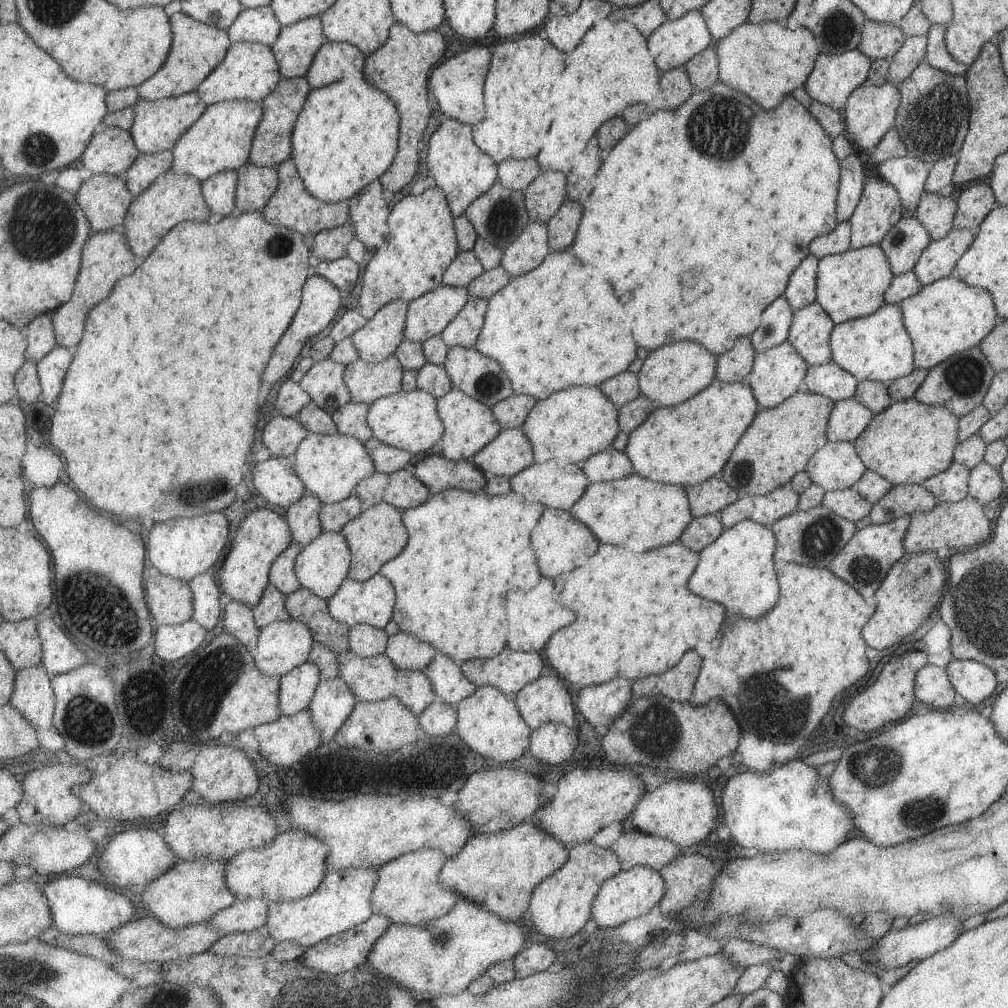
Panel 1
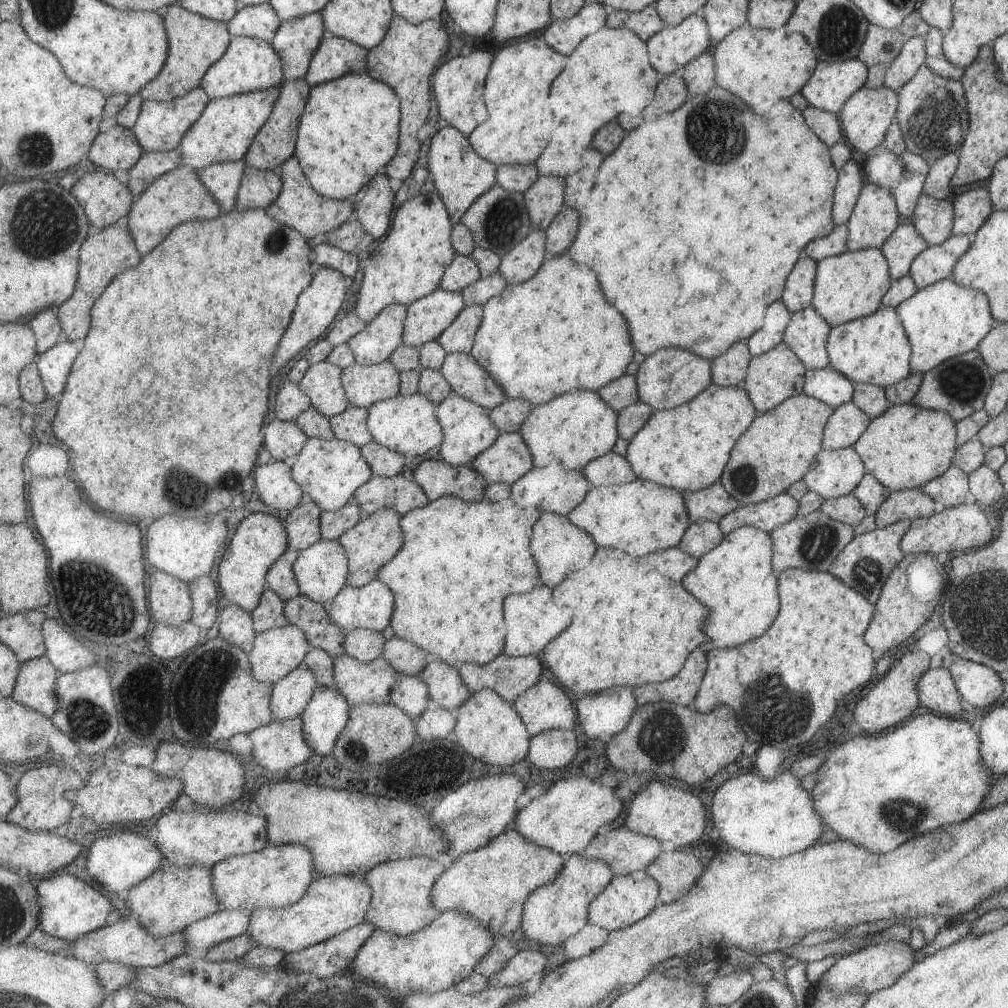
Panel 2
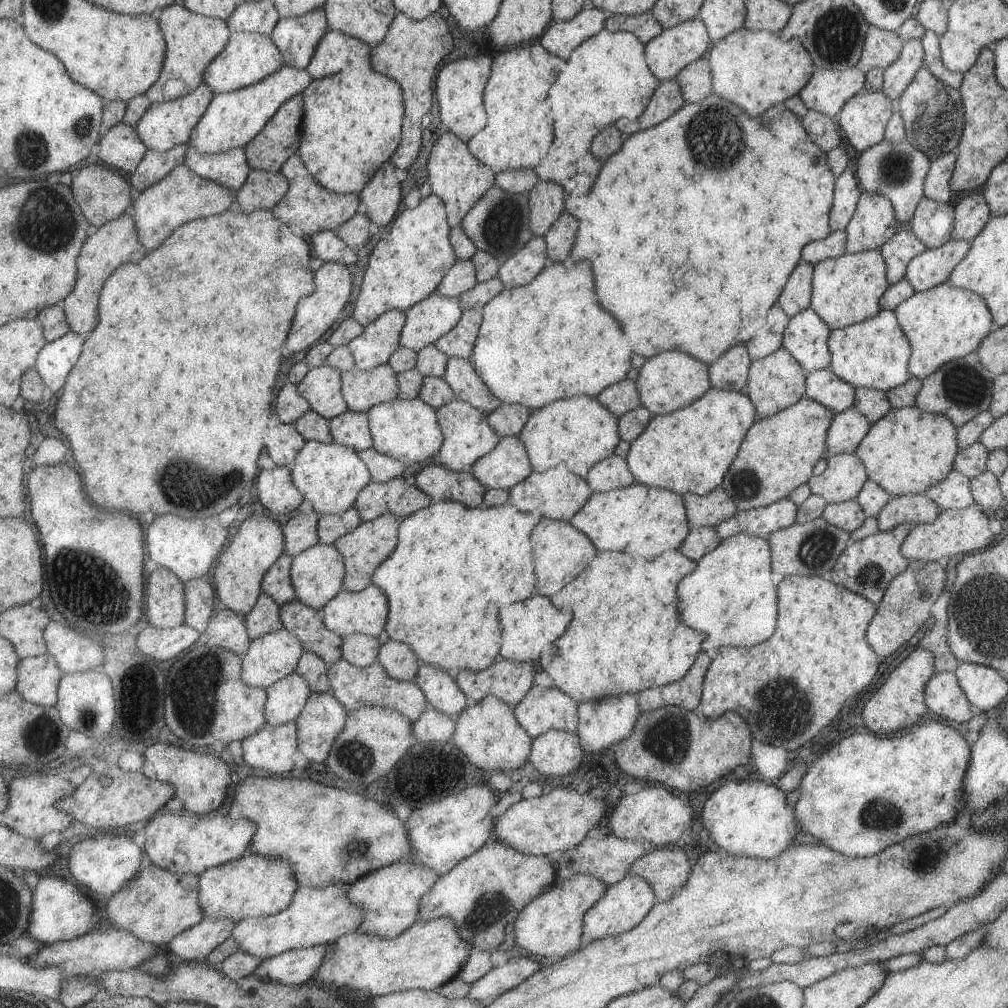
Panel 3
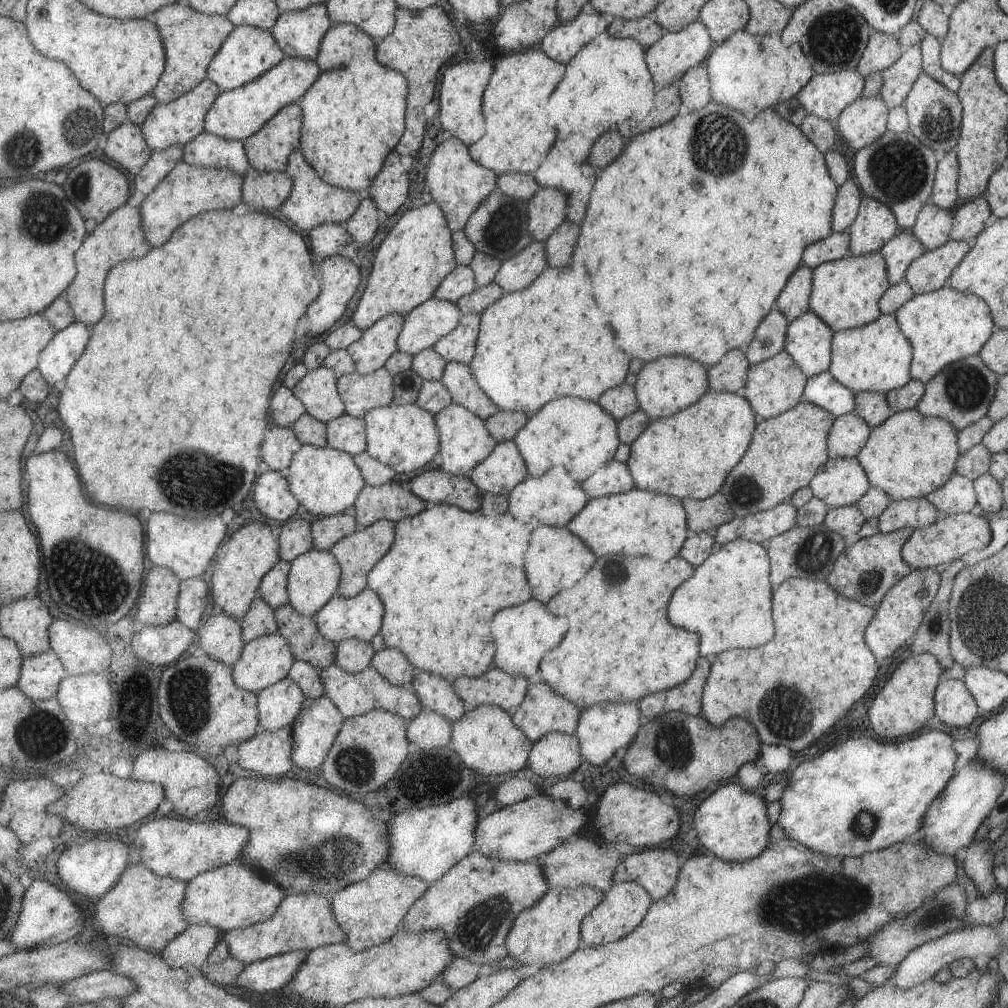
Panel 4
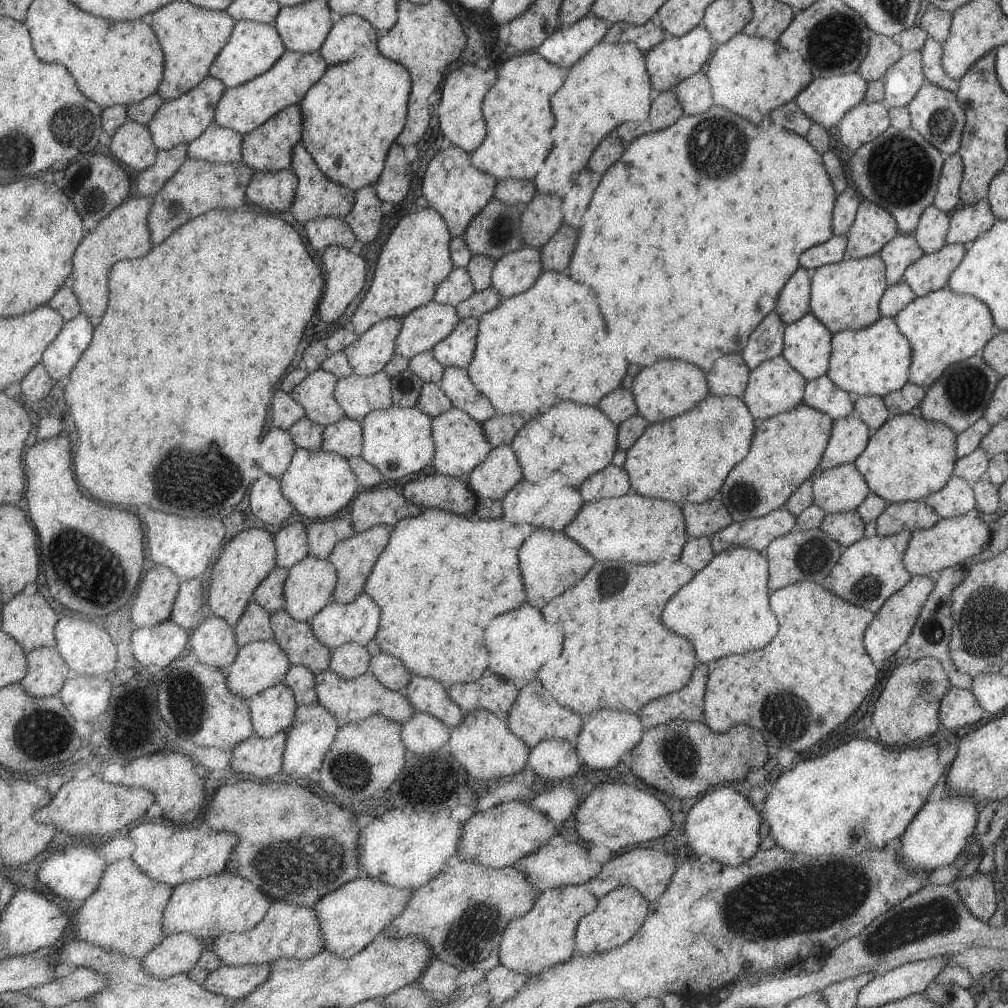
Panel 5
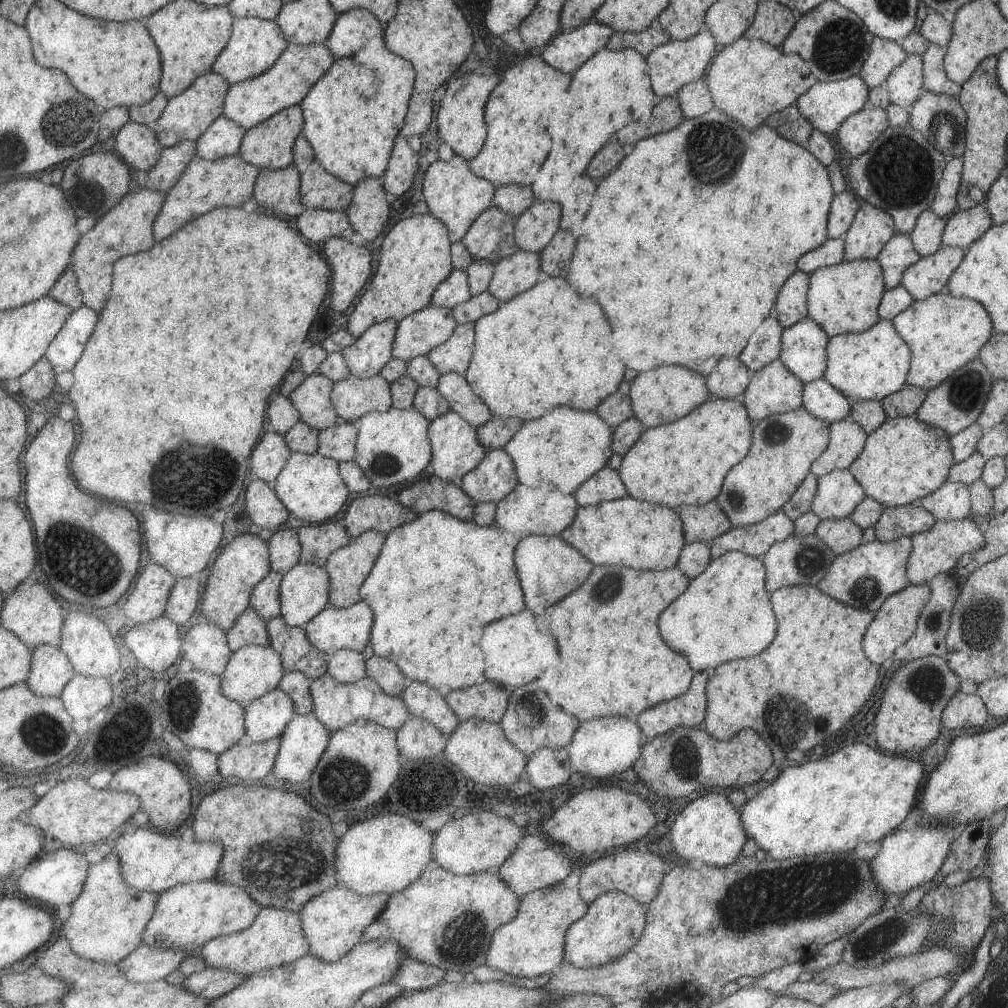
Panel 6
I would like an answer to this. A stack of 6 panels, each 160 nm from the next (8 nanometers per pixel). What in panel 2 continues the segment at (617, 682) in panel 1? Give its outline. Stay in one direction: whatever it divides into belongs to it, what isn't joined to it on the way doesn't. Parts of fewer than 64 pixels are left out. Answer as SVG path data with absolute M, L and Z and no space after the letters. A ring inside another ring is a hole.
M611 687L607 691L577 696L575 712L587 738L602 743L606 736L621 732L629 722L636 703L632 688Z

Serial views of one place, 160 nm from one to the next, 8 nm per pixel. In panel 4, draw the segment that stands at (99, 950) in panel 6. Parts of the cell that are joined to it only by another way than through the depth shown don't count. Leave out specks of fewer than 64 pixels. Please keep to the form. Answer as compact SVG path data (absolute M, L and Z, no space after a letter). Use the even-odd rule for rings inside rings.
M143 862L131 863L119 882L96 904L95 922L109 941L122 941L161 955L166 946L190 925L182 904L188 883L155 874Z

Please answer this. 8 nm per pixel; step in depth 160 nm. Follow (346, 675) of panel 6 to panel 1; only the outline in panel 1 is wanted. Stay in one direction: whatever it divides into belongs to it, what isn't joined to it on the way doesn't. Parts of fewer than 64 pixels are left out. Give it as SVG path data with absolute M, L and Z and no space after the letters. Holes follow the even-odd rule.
M358 624L348 627L348 650L360 657L376 657L385 650L387 634L383 629Z

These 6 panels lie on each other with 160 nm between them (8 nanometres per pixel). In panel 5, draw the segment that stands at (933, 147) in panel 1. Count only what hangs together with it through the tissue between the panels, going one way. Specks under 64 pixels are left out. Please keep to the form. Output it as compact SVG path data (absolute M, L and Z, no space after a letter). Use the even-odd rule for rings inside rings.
M925 80L906 107L910 116L910 126L931 146L935 146L943 156L958 152L965 116L954 92L939 88Z

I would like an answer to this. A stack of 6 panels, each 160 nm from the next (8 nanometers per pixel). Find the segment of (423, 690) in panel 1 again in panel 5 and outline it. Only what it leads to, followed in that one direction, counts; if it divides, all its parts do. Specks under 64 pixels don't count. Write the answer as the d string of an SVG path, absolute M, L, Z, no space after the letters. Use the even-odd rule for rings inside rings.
M327 668L316 675L316 685L319 703L337 718L339 724L359 722L373 715L401 724L407 722L415 711L402 692L390 691L369 672L357 678L344 679Z

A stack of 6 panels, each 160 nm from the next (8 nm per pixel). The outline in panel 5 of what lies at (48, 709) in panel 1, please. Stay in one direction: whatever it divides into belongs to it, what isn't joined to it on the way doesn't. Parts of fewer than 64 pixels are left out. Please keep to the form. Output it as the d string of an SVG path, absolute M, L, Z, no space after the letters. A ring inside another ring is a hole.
M43 647L28 653L30 673L22 680L26 691L39 698L59 696L73 670L58 647Z

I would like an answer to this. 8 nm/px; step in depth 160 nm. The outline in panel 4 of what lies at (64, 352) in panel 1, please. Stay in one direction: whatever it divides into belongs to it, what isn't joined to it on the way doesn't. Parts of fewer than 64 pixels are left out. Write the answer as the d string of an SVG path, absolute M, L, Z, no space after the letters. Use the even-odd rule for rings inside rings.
M79 320L55 335L49 346L43 350L38 369L53 387L66 380L79 358L90 344L92 328Z

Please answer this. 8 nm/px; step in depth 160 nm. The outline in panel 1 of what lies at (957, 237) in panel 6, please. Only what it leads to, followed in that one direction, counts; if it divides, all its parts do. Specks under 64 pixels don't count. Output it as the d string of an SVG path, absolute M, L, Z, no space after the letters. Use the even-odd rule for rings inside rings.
M975 184L969 186L957 198L952 228L969 229L975 232L986 214L998 205L989 185Z

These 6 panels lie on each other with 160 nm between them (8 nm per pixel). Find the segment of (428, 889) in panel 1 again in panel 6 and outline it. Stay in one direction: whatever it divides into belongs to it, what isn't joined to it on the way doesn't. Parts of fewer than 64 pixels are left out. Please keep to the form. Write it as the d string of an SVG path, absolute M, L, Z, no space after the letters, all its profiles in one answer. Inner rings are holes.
M338 882L326 888L323 894L307 901L299 914L302 916L303 932L309 942L310 953L323 959L323 962L339 960L360 942L363 929L386 908L387 897L381 893L360 895Z

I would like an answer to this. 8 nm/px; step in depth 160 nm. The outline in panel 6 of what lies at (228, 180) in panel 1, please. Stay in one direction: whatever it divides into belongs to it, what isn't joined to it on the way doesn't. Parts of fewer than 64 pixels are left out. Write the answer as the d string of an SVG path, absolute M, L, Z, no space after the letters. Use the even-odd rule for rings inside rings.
M221 116L198 140L198 156L214 161L239 155L246 134L244 126L229 117Z

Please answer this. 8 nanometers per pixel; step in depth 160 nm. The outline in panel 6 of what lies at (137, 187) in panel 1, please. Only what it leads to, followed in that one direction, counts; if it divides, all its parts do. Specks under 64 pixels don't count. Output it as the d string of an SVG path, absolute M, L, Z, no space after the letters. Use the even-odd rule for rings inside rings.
M183 141L172 147L164 147L159 164L147 172L145 186L168 193L197 156L198 141Z

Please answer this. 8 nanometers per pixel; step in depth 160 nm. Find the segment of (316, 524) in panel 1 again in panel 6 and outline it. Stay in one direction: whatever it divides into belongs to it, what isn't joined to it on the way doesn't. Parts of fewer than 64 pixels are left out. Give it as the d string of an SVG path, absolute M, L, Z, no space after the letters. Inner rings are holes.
M279 529L269 540L270 559L273 571L289 572L300 563L302 542L298 529Z

